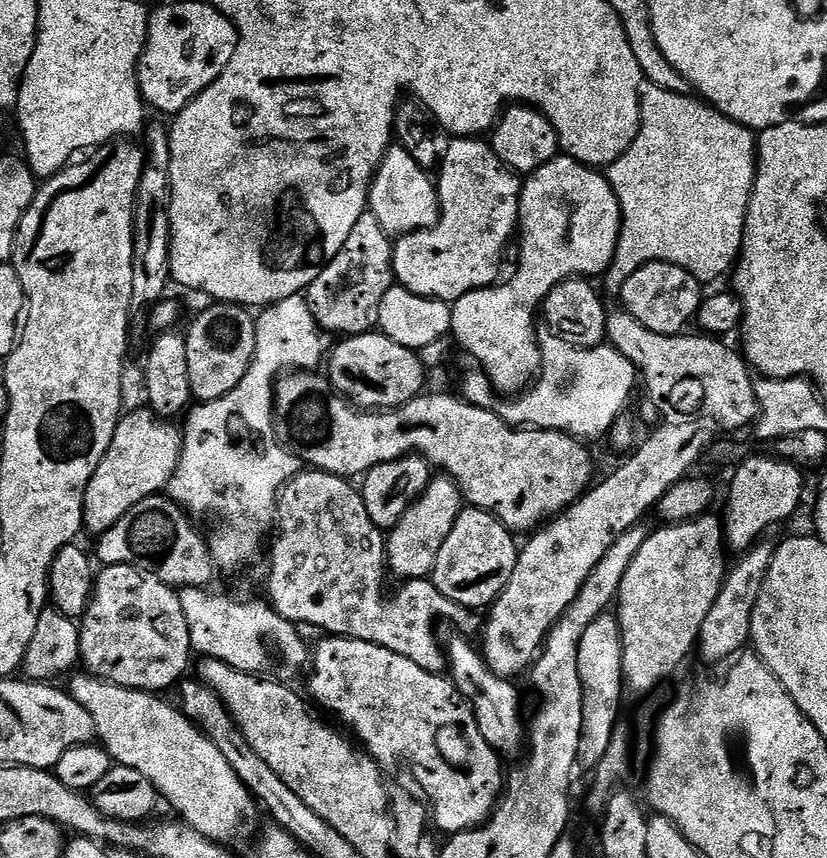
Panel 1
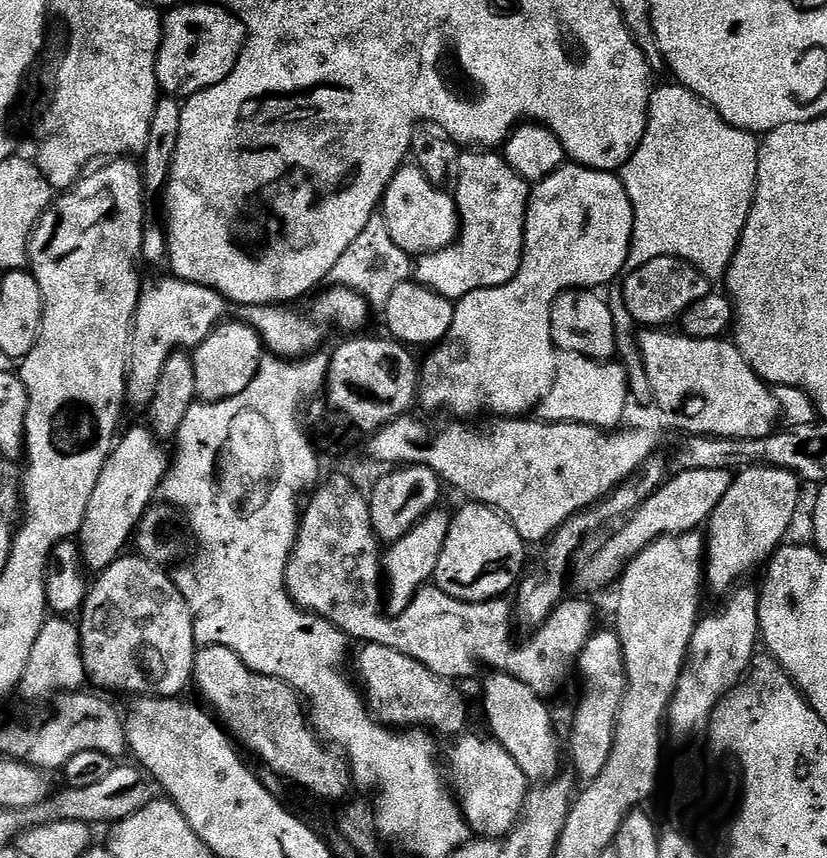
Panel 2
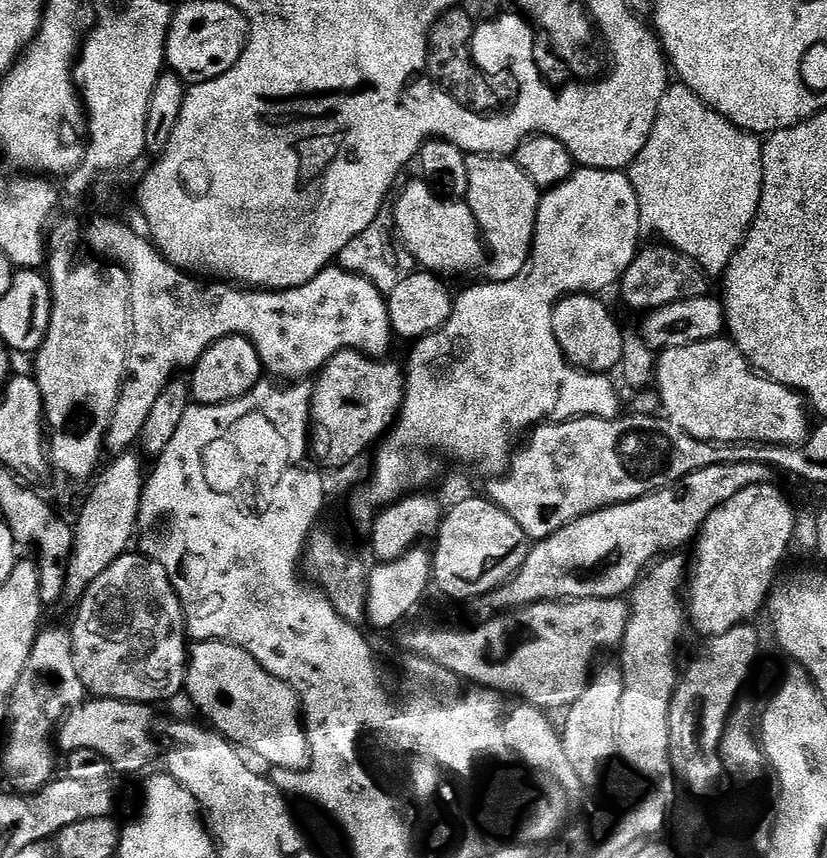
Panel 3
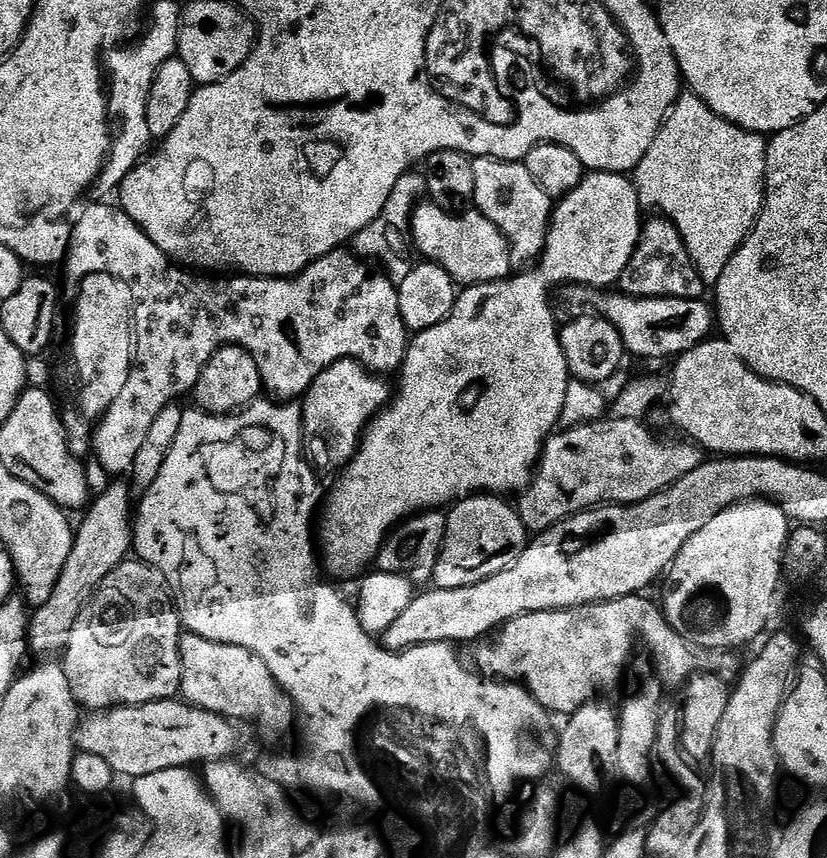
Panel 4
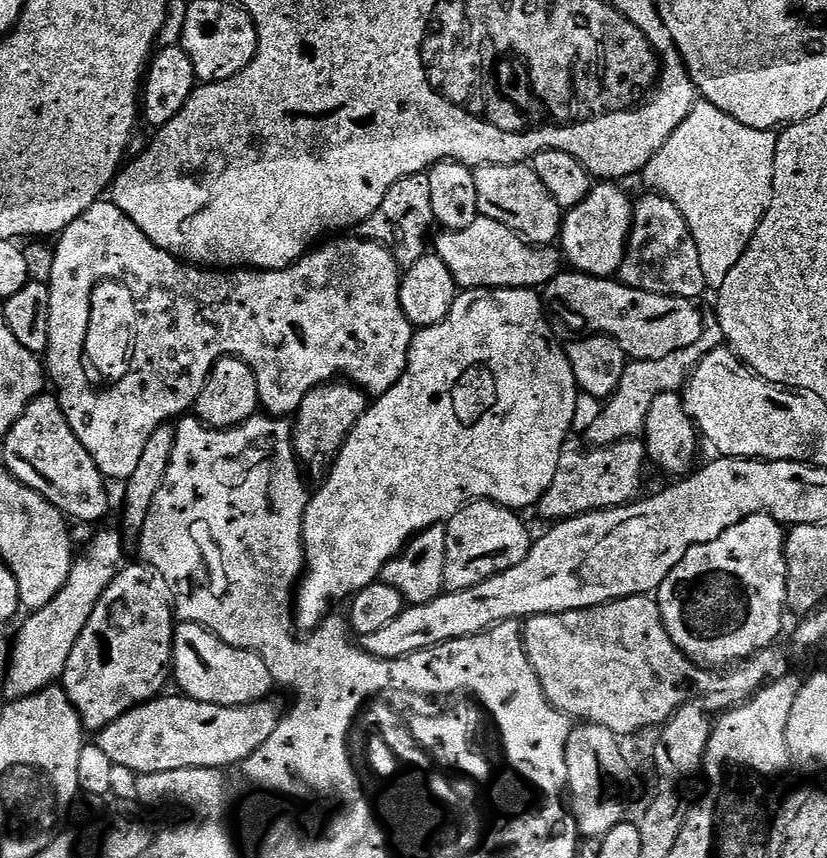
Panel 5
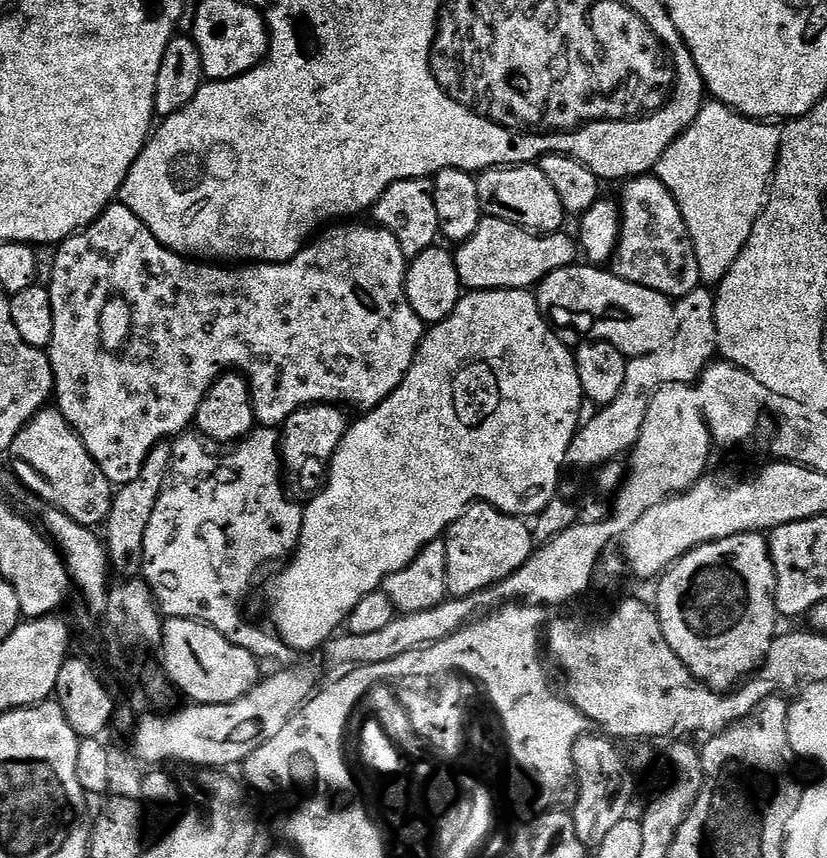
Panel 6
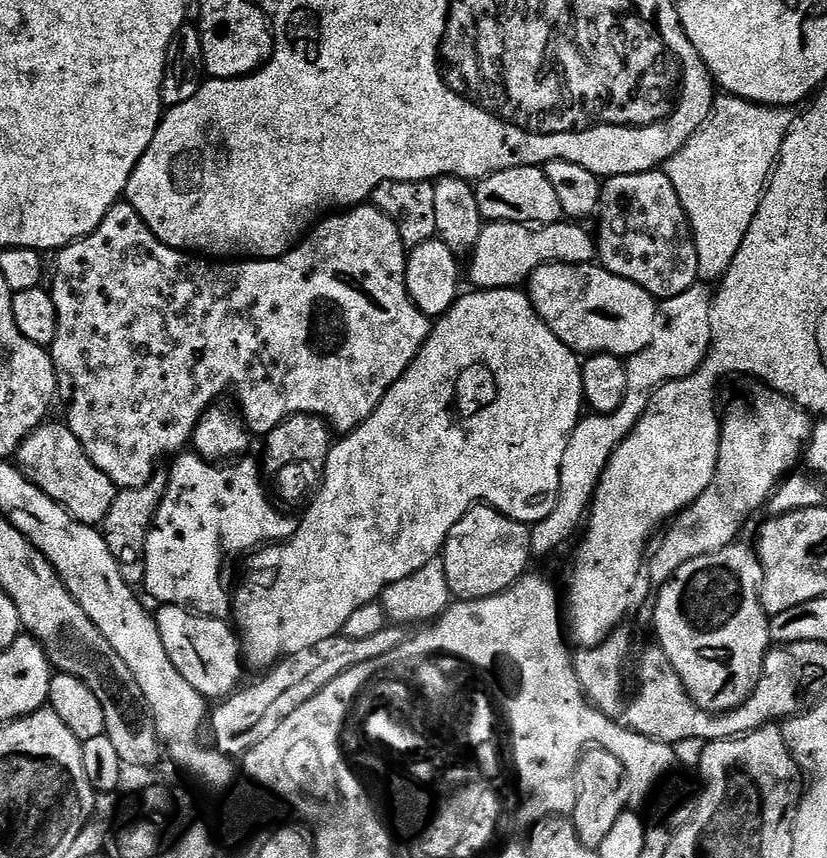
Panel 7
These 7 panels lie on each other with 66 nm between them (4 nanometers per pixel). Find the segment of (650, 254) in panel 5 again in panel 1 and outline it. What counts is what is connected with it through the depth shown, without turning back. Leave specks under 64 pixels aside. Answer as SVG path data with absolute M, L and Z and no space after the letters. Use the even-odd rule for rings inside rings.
M650 262L643 264L622 286L618 297L623 311L629 312L646 330L654 334L678 336L685 331L688 323L693 323L702 303L700 296L702 282L690 274L690 270L682 270L682 266L674 266L670 262Z

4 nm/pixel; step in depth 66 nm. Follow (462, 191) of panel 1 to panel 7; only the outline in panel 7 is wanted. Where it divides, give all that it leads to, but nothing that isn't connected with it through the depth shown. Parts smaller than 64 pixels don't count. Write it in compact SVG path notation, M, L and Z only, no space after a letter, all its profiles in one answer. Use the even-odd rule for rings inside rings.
M543 167L511 168L495 172L475 185L478 198L478 210L485 221L514 222L515 224L556 224L564 216L562 202L558 202L558 194L554 186L550 186L550 178L546 178Z

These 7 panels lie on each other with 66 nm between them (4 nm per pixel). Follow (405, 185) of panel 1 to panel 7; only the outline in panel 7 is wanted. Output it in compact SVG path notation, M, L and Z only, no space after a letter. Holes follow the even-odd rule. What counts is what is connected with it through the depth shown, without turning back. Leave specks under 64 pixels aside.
M561 218L556 224L515 224L514 222L485 223L480 243L471 253L472 265L467 265L466 276L480 290L515 288L532 277L535 268L542 264L590 264L598 256L598 240L584 229L580 222Z

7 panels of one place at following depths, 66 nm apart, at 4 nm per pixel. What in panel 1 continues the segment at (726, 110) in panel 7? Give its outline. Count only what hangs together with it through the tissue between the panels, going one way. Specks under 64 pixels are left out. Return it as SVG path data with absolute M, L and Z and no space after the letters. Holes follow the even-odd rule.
M645 83L640 89L640 129L626 154L618 158L613 164L608 165L606 175L614 194L620 203L620 238L616 253L612 259L612 265L607 272L603 273L602 281L608 287L608 292L612 298L619 297L622 286L634 270L638 270L643 264L649 264L657 260L658 262L670 262L674 266L682 266L682 270L690 270L694 278L701 282L716 280L719 276L724 276L733 271L734 265L740 255L740 247L744 241L744 223L748 217L748 203L752 197L752 187L756 185L756 162L758 159L758 136L751 128L744 127L743 124L734 122L730 117L724 116L715 108L709 106L703 99L695 95L674 93L670 90L662 89L658 85Z

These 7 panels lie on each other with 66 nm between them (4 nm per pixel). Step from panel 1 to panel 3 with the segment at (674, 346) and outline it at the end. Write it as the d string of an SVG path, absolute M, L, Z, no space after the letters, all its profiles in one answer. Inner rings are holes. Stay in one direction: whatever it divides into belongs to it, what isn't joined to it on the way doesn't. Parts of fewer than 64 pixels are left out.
M728 338L703 340L702 342L694 342L690 346L663 349L656 361L654 388L660 397L663 415L667 417L670 423L681 428L686 434L693 436L695 440L711 440L713 444L801 444L810 435L810 423L808 424L809 409L802 403L801 397L793 392L792 389L782 386L775 378L769 378L753 368L748 362L748 357L742 355L739 347Z

